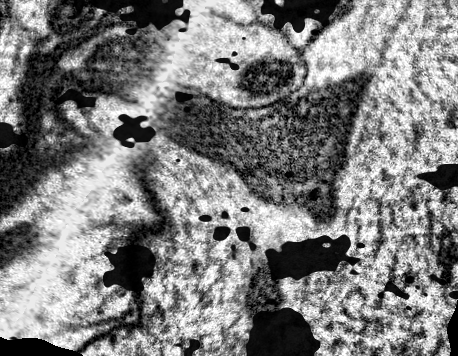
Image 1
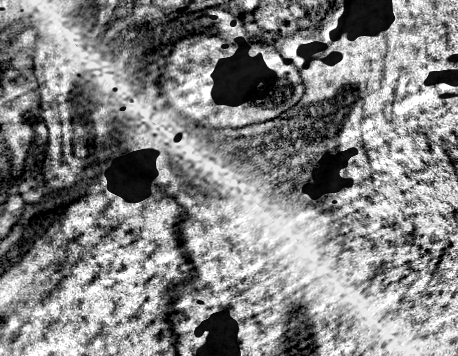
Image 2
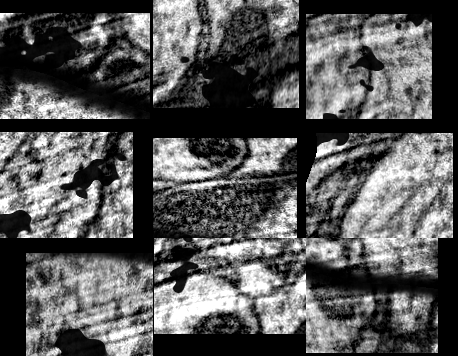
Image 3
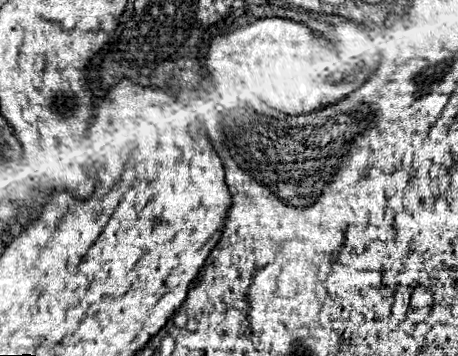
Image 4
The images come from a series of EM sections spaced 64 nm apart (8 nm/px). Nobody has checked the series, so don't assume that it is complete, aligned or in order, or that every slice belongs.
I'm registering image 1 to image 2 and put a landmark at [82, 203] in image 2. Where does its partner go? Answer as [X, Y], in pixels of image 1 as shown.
[35, 184]

